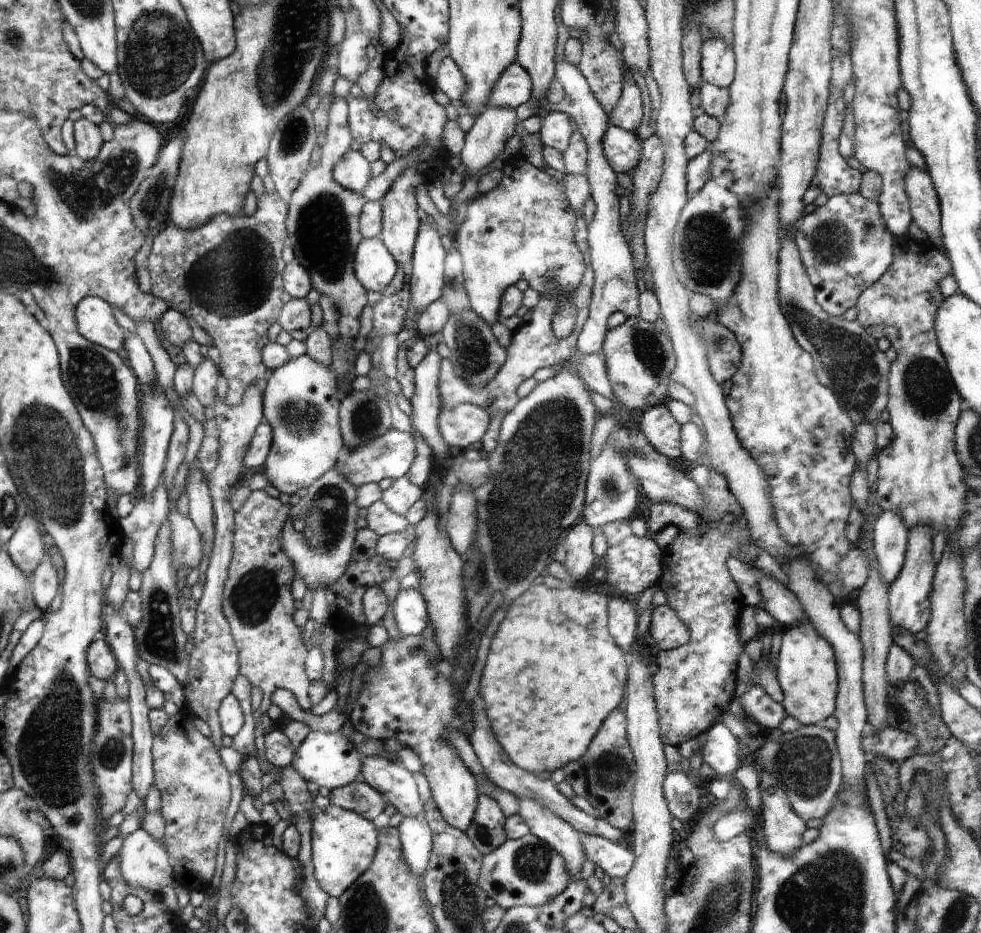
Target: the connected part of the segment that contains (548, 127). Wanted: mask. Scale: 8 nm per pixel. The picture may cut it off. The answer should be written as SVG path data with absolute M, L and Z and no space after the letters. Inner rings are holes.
M553 111L542 118L539 136L543 145L555 148L560 154L564 154L574 136L570 121L566 114Z

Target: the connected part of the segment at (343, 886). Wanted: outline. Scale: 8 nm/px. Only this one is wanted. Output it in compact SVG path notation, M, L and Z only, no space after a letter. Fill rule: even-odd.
M312 804L309 809L311 823L311 858L316 881L329 897L339 897L347 892L356 880L370 868L379 848L379 837L372 820L362 815L329 805L319 808Z

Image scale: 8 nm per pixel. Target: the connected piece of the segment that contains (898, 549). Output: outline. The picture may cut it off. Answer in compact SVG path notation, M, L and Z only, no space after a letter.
M884 511L873 522L873 552L877 570L886 585L900 573L905 562L909 530L898 514Z

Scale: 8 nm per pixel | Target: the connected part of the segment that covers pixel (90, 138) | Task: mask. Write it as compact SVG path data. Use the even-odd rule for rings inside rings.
M82 117L75 122L75 130L78 156L86 161L99 158L106 142L103 136L103 126Z

